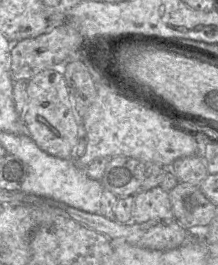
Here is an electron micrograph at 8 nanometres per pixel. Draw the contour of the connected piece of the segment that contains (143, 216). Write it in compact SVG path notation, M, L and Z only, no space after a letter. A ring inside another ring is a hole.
M160 186L148 191L138 191L132 209L132 222L144 223L150 220L174 219L169 194Z

